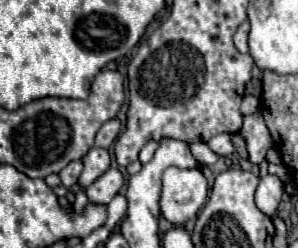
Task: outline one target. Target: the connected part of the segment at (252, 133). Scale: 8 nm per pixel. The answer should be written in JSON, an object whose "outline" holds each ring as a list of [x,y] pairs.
{"outline":[[[254,113],[251,115],[246,115],[243,120],[244,129],[248,131],[240,131],[244,141],[246,141],[246,147],[248,147],[248,153],[250,153],[250,161],[252,163],[260,163],[264,157],[266,157],[266,151],[272,147],[272,135],[262,119],[260,113]]]}

